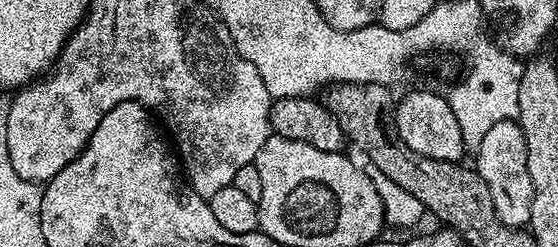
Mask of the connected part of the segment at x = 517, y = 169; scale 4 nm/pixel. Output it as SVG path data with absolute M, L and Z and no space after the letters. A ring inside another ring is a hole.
M517 120L496 123L489 128L478 149L476 171L484 179L494 200L494 210L505 225L526 227L530 224L530 208L534 192L532 178L528 175L528 147L524 143L524 131Z

